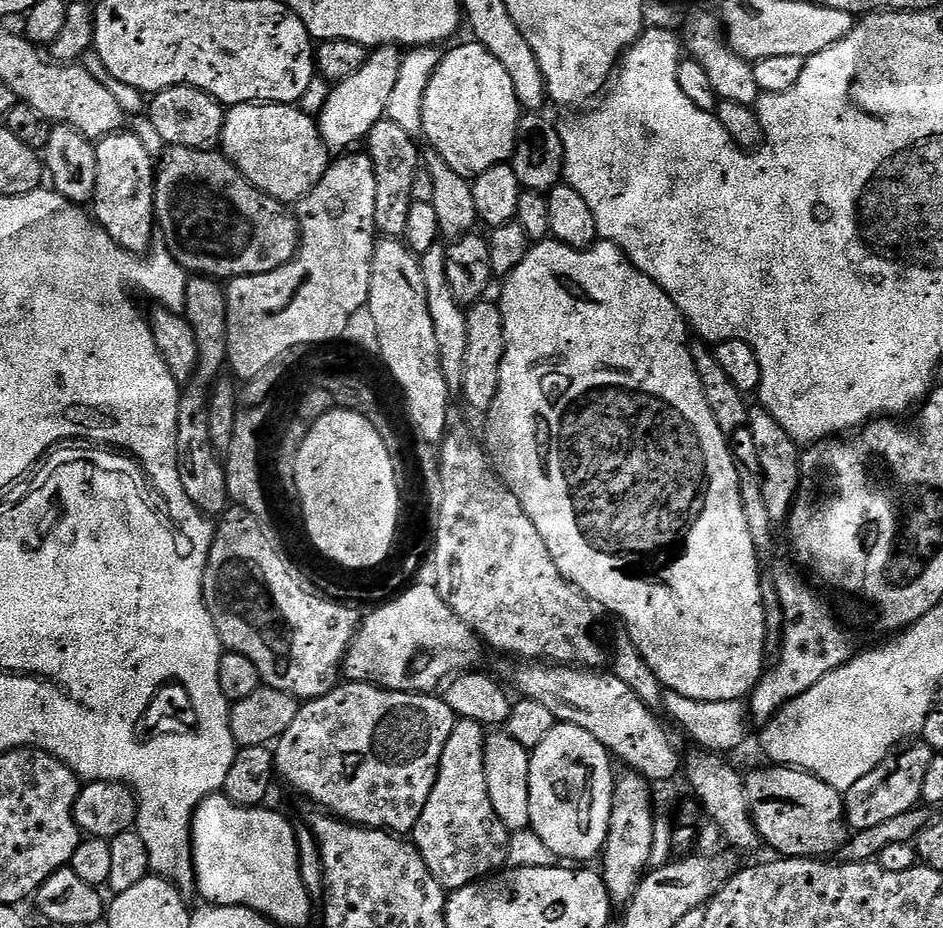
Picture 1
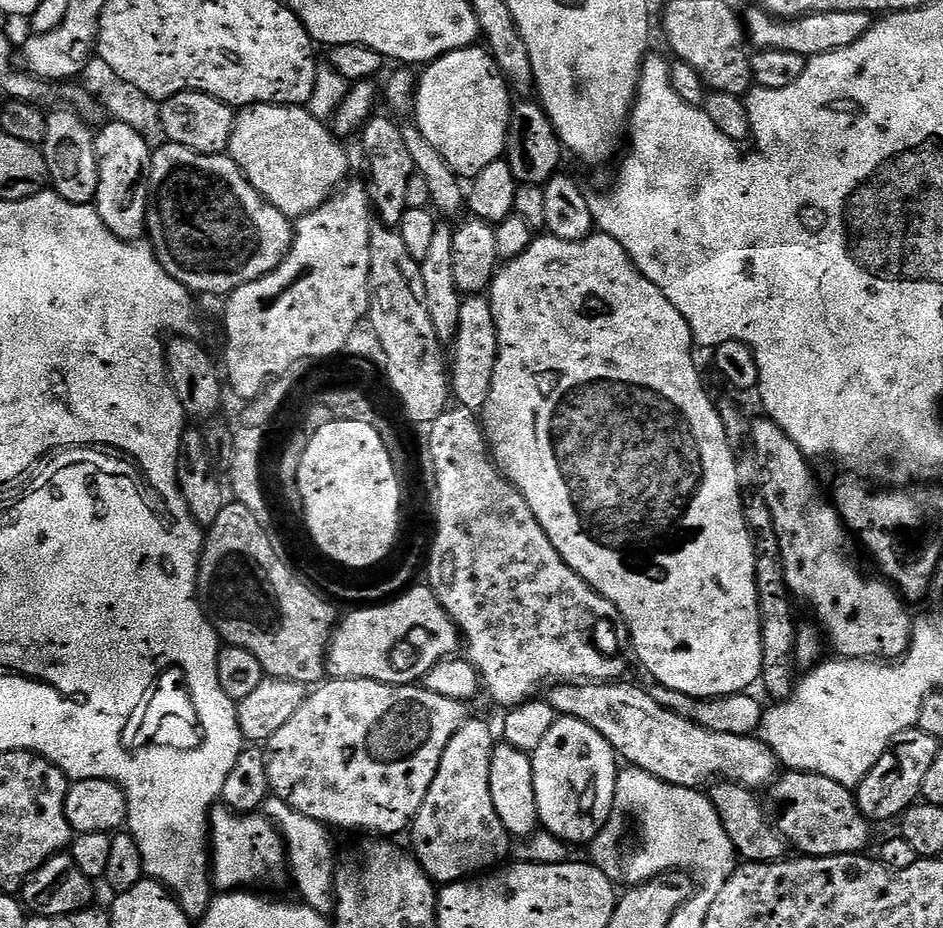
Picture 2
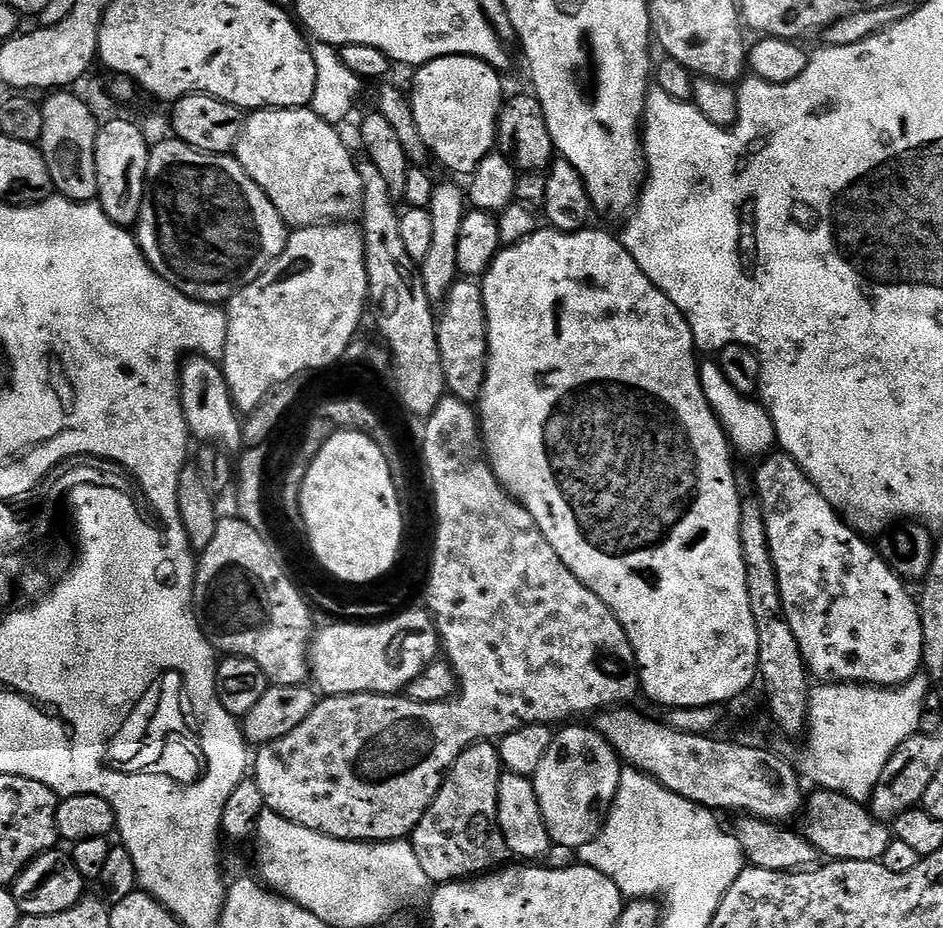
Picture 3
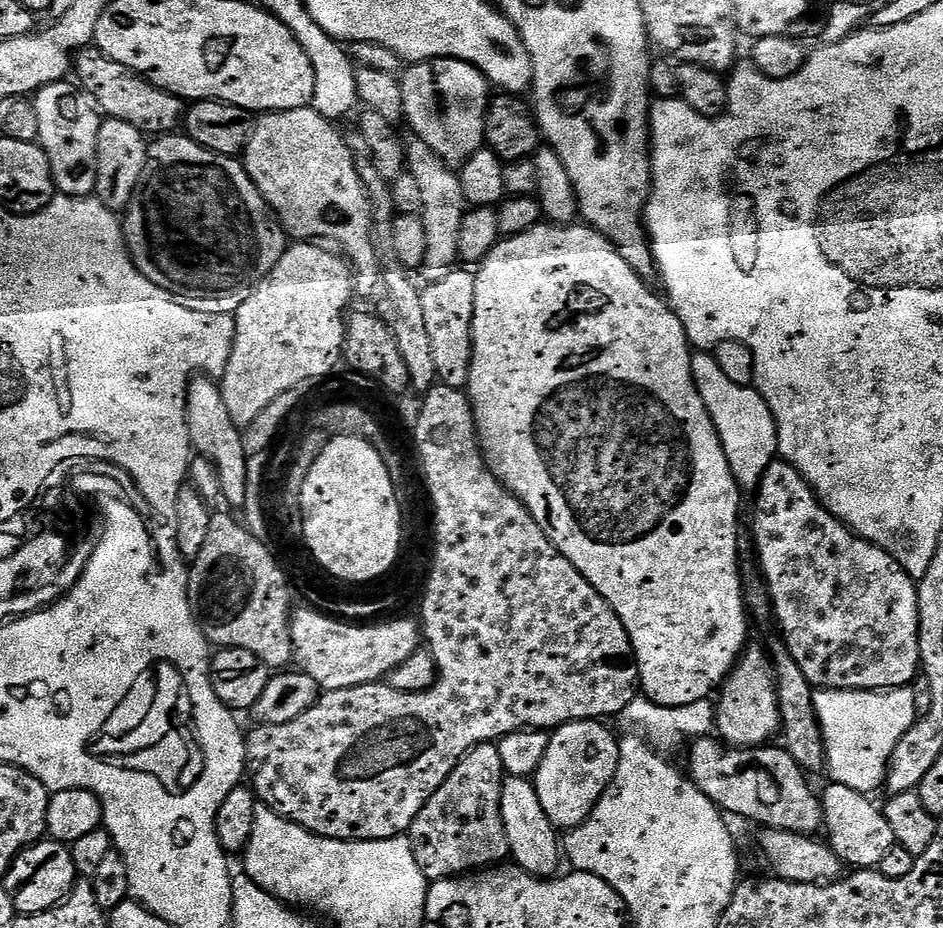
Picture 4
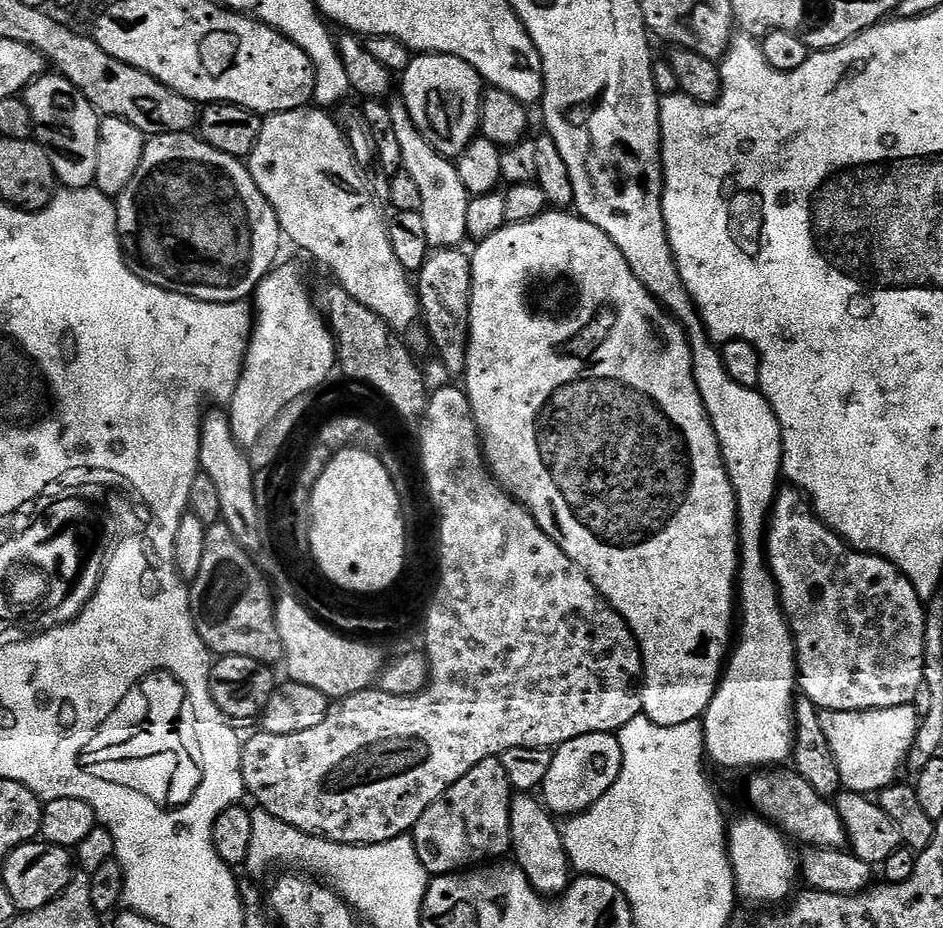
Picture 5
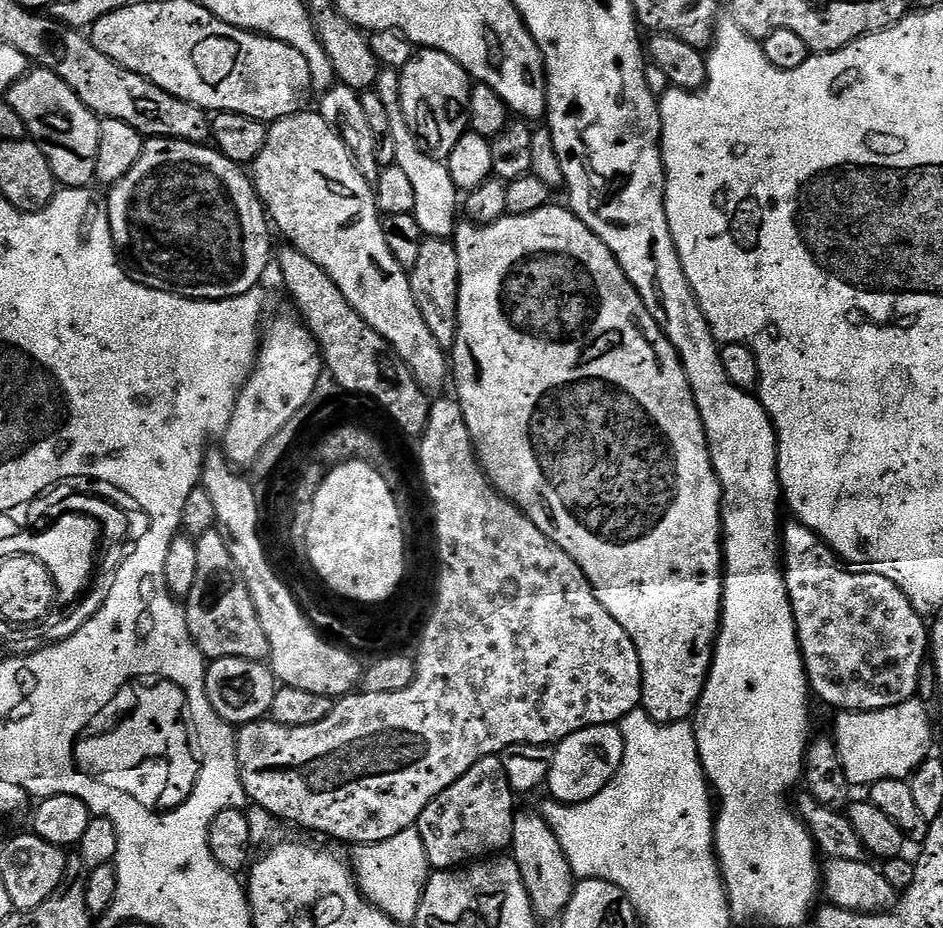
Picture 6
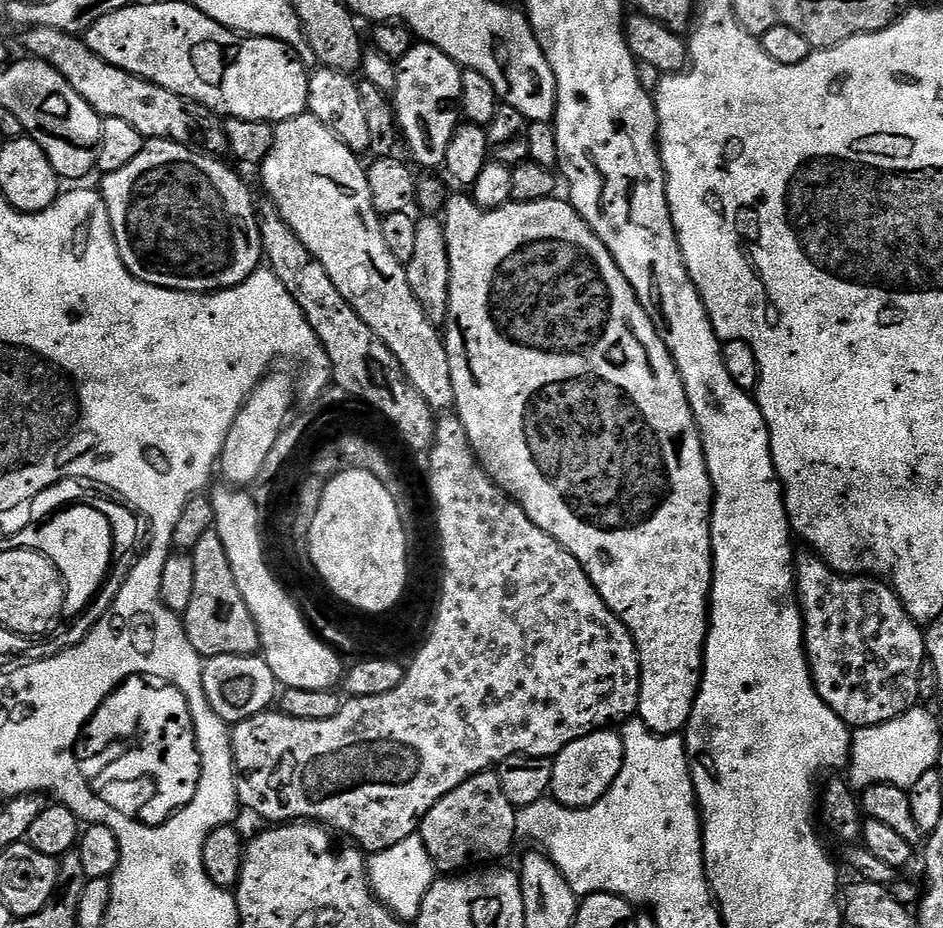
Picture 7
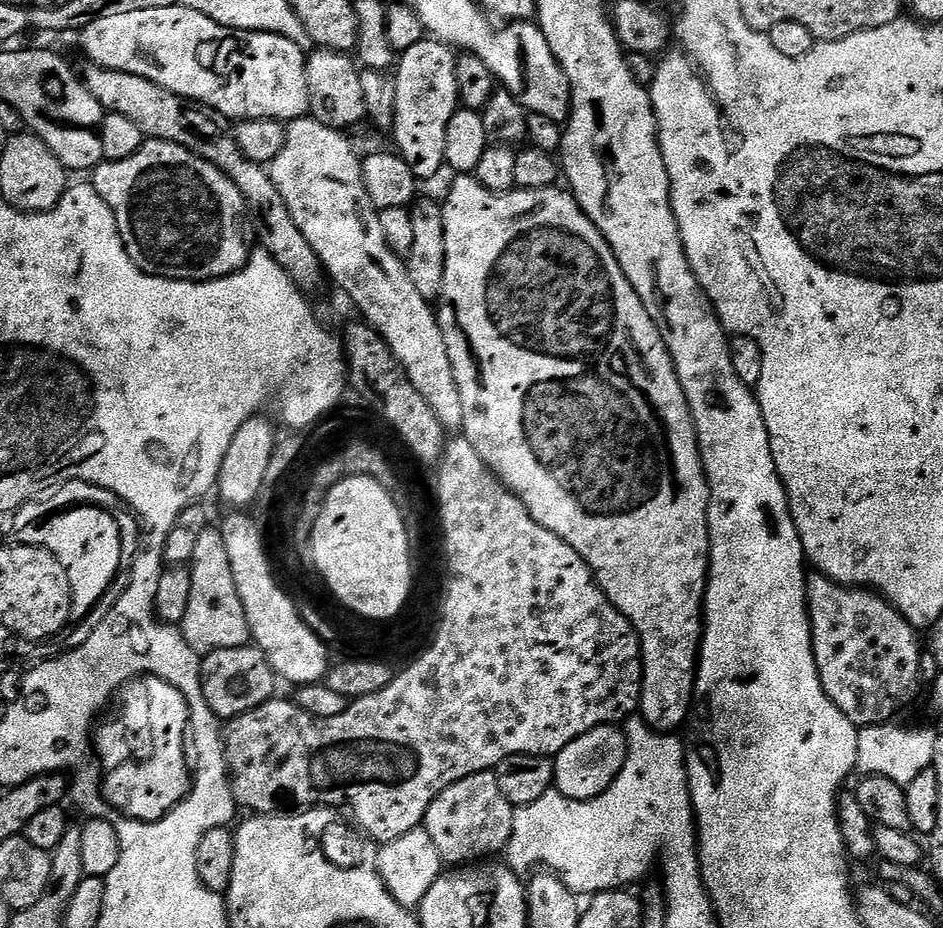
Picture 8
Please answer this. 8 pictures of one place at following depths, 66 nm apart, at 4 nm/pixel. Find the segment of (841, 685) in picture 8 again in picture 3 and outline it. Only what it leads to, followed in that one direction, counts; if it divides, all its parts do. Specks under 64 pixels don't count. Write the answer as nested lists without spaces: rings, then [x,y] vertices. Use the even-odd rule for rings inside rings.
[[[776,450],[759,464],[754,487],[764,512],[770,558],[778,574],[786,622],[790,622],[790,630],[798,638],[798,650],[802,650],[809,677],[821,685],[856,684],[879,689],[899,689],[914,679],[924,663],[924,643],[920,606],[917,597],[908,593],[909,585],[832,507],[792,456]]]

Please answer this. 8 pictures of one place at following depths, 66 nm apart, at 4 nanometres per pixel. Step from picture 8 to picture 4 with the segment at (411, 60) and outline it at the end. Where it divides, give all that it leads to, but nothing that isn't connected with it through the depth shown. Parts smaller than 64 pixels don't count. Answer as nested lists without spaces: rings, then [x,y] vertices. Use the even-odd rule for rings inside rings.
[[[421,60],[403,69],[400,85],[407,127],[412,127],[418,139],[426,142],[426,146],[441,156],[445,164],[463,166],[475,152],[485,147],[484,127],[488,117],[490,85],[473,64],[467,64],[465,60]]]

